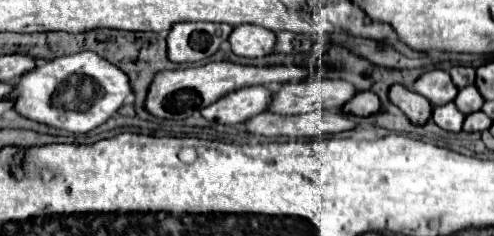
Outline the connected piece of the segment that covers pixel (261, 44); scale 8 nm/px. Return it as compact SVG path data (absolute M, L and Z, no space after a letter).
M242 25L242 27L234 27L228 41L236 55L254 59L274 53L276 33L268 29L260 29L258 25Z

